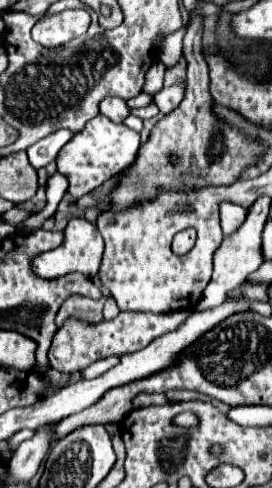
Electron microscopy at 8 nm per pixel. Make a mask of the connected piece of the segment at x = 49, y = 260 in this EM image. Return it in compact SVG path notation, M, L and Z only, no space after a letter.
M72 218L68 222L64 234L66 234L64 246L58 246L54 250L42 252L32 258L34 273L44 279L57 278L72 272L82 272L88 278L96 276L96 270L100 268L100 260L102 260L102 252L104 252L104 238L98 232L98 228L92 222L88 222L86 218Z

